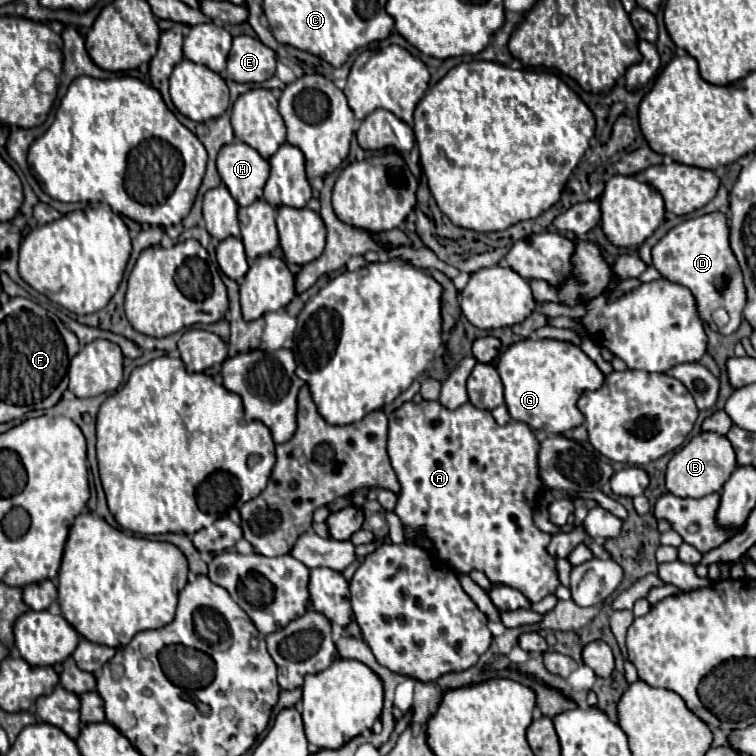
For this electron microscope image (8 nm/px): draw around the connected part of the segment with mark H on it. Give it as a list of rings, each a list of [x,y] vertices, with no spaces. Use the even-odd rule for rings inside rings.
[[[241,141],[225,145],[217,157],[217,169],[221,181],[241,207],[261,199],[269,177],[269,161],[263,159],[253,147]]]

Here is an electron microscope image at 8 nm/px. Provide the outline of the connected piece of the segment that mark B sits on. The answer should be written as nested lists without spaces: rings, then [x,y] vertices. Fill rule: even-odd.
[[[703,431],[695,435],[683,449],[679,449],[671,461],[667,463],[665,473],[665,485],[667,491],[677,497],[705,497],[709,493],[721,491],[725,481],[731,477],[731,473],[737,469],[737,457],[733,453],[733,447],[725,435]]]

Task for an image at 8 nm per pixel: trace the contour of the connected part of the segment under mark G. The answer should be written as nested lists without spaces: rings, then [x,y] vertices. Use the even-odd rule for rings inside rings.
[[[521,339],[513,343],[499,359],[497,371],[505,387],[505,405],[515,421],[547,433],[565,433],[585,423],[577,401],[587,389],[603,385],[603,373],[573,343],[557,339]]]

